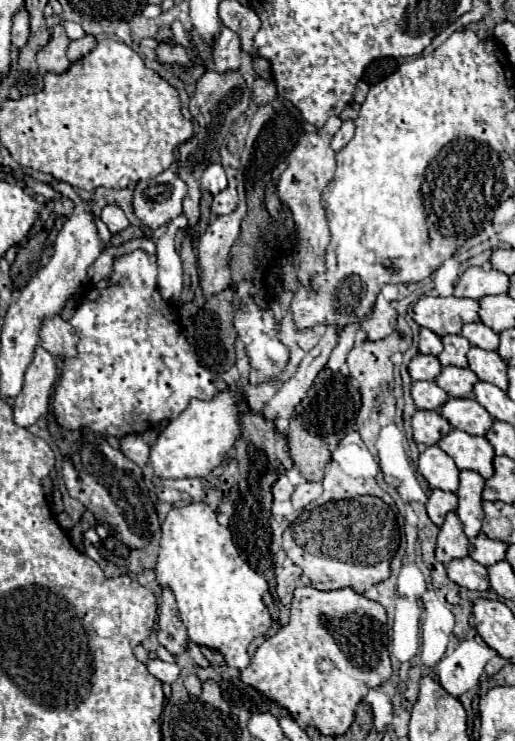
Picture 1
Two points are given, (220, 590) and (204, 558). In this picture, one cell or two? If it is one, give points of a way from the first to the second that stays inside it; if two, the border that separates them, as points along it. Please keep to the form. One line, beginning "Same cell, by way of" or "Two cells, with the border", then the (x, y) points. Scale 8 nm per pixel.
Same cell, by way of (211, 574)

